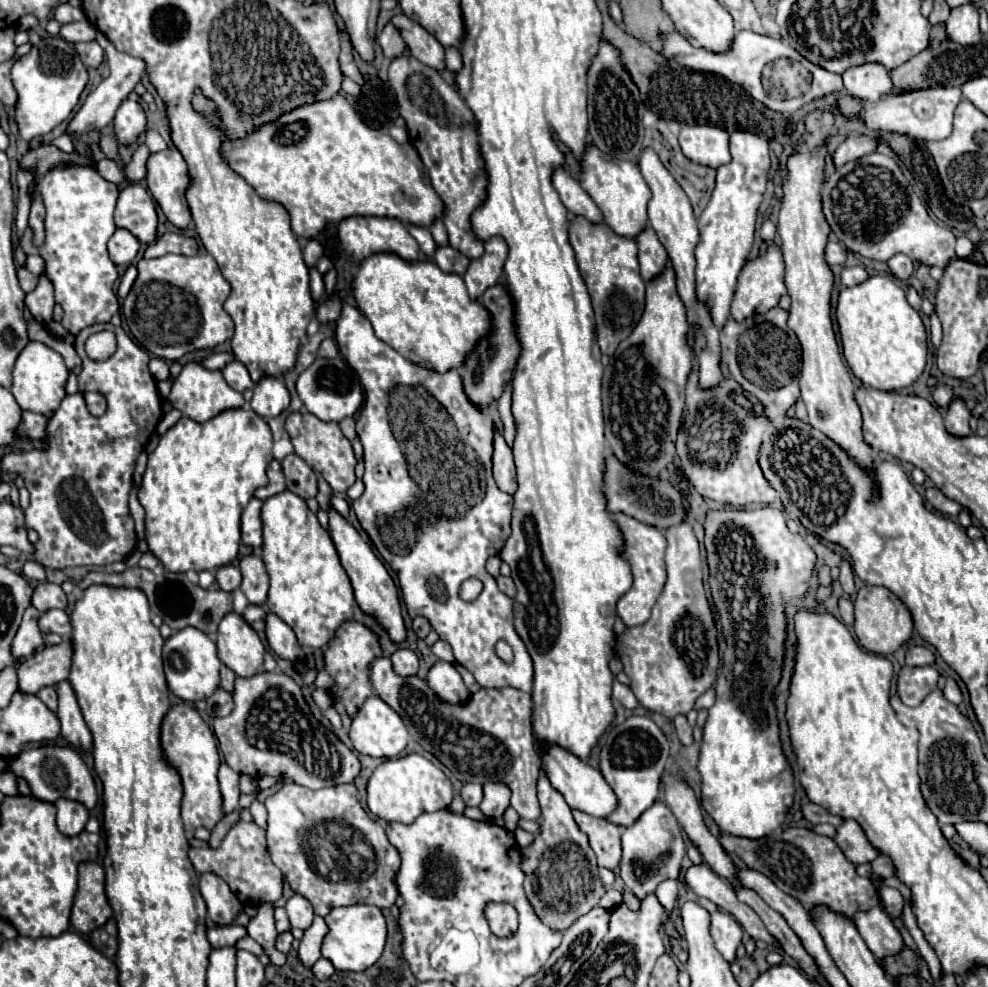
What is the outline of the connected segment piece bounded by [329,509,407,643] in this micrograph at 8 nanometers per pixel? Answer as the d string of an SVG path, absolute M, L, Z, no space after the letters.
M333 509L329 511L329 525L331 525L329 533L333 537L337 551L339 551L341 565L351 579L357 605L361 607L363 613L371 615L387 631L387 635L391 637L393 643L403 643L407 639L407 629L405 629L405 623L403 623L403 617L401 617L399 593L397 593L397 587L395 587L391 575L383 567L383 563L375 557L371 547L361 539L361 535L355 531L355 527Z

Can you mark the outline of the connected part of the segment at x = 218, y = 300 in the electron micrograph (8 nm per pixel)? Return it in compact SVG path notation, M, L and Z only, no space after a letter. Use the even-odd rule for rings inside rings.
M163 255L157 259L141 259L137 269L139 275L125 297L123 313L135 341L151 355L177 361L185 353L213 349L233 337L233 321L223 309L231 287L211 255Z

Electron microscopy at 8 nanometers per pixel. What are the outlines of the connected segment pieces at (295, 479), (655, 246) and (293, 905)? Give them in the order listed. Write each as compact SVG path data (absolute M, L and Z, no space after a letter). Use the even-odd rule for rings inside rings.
M295 453L287 455L281 461L285 479L287 479L287 489L293 491L295 495L303 499L311 499L317 495L317 477L315 471Z
M647 225L639 235L637 235L637 245L639 245L639 265L641 265L641 277L645 281L653 279L665 269L667 263L667 251L659 243L655 231Z
M293 895L287 905L287 915L289 915L289 921L291 921L291 927L299 927L299 929L307 929L315 917L313 913L313 907L311 903L303 897L303 895Z

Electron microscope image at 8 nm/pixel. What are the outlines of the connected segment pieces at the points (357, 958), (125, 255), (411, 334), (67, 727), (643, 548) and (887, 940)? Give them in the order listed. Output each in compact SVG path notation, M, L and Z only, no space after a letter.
M375 905L333 907L325 915L325 923L329 931L323 937L321 955L329 959L337 971L365 971L381 957L387 937L387 925L379 907Z
M117 229L109 239L109 257L115 265L129 265L139 251L139 239L131 235L127 229Z
M393 253L371 255L355 269L353 295L381 341L431 371L447 373L461 367L475 343L493 331L489 311L471 301L463 279L443 273L433 261L407 263Z
M61 681L55 685L57 695L59 695L59 721L61 721L61 735L79 749L91 751L93 739L91 739L91 731L79 711L79 703L75 703L75 691L71 691L71 683Z
M615 513L611 519L615 521L615 525L619 527L619 531L623 535L623 557L627 559L631 573L633 573L631 589L617 601L617 615L621 617L621 621L627 627L643 625L651 617L651 609L653 609L653 605L665 585L667 573L665 573L663 557L665 557L667 541L665 541L665 535L661 531L657 531L655 527L639 523L637 519L627 517L623 513Z
M879 907L857 911L855 925L869 951L877 955L877 959L883 959L885 955L895 955L903 949L901 933L893 927L891 917L883 913Z

